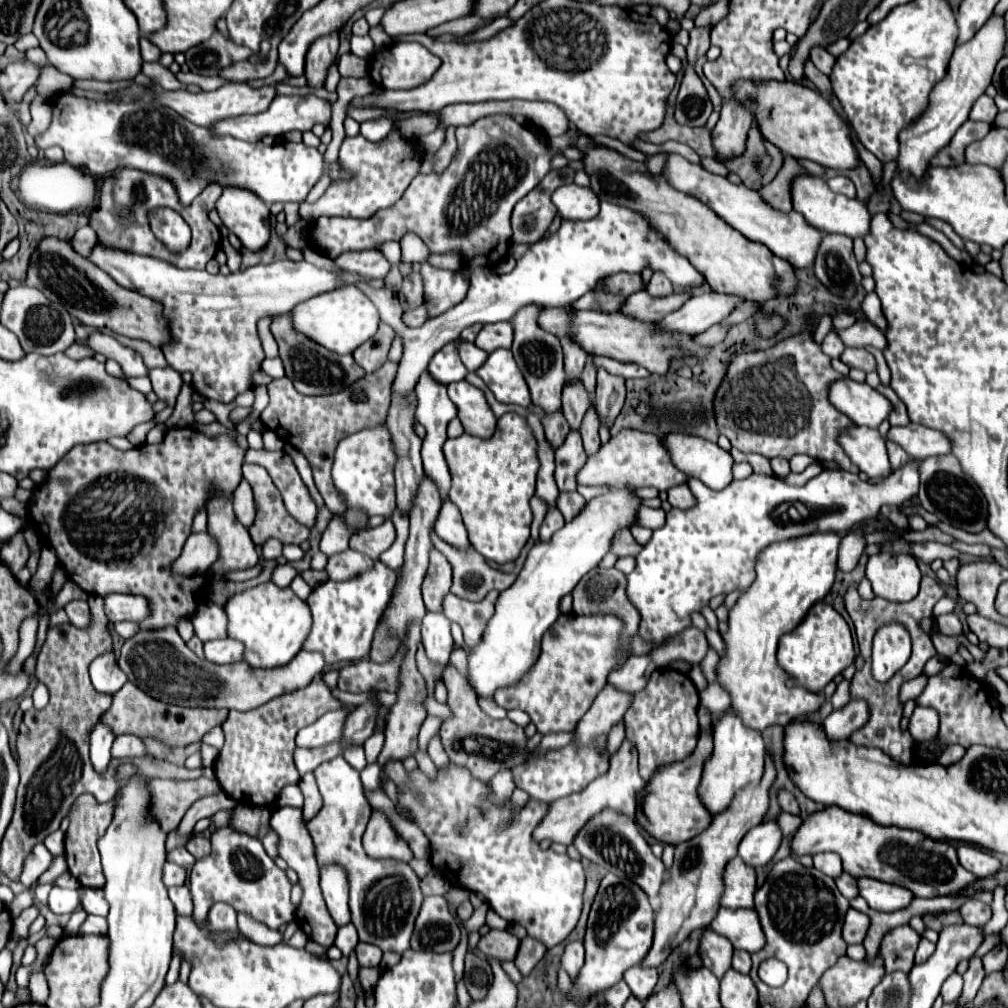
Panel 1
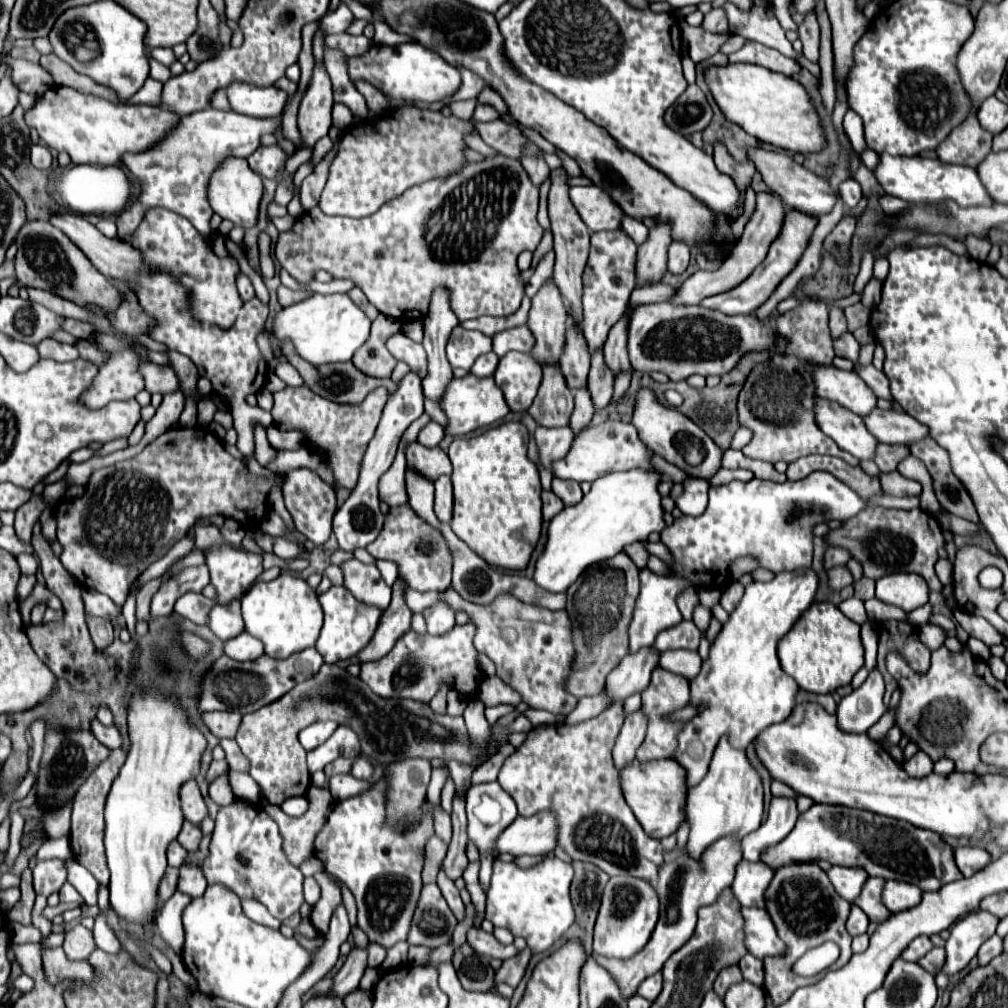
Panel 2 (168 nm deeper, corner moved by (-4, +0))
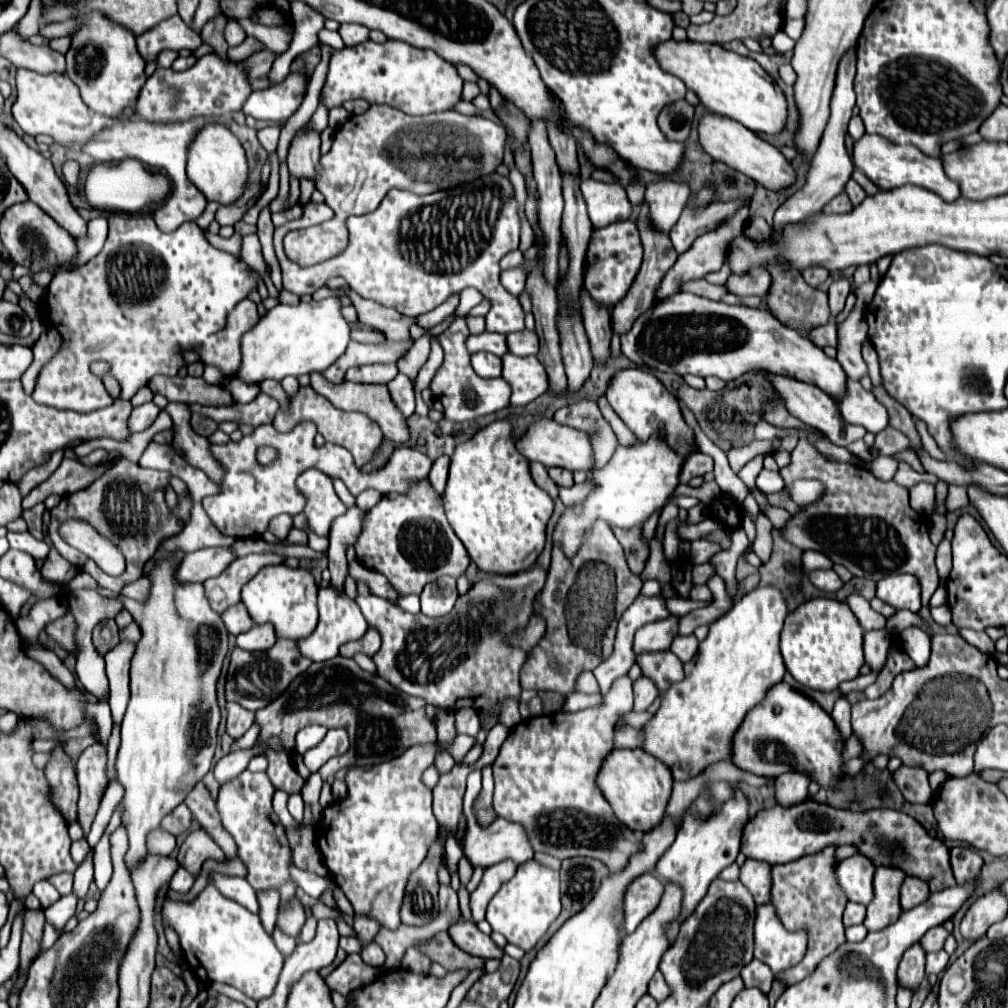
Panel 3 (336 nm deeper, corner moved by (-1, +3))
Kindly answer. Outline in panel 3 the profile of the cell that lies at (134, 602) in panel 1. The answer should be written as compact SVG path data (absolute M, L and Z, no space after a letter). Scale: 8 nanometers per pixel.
M231 546L201 548L183 558L177 578L183 582L205 582L207 578L219 576L235 558L237 556Z

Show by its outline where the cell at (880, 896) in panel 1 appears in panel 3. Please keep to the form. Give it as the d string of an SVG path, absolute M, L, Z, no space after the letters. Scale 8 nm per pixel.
M909 876L901 886L901 908L909 910L911 906L917 906L929 898L929 884L921 878Z

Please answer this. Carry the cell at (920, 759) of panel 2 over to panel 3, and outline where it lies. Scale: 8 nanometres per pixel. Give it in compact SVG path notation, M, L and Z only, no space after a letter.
M901 766L891 774L893 782L897 784L899 792L909 800L909 802L931 802L931 786L927 780L927 772L921 768L909 768Z

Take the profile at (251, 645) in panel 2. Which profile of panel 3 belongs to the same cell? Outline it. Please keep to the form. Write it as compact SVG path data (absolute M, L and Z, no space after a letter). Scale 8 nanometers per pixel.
M257 624L249 632L237 636L237 646L249 652L261 652L261 650L269 650L269 646L273 646L275 640L277 634L271 624Z

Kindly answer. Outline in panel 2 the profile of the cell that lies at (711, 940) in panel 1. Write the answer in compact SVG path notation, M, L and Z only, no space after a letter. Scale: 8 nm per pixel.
M728 965L724 967L720 973L718 973L718 979L714 983L714 989L716 993L720 993L720 997L724 997L726 989L736 983L736 981L742 981L742 973L740 973L740 967L738 965Z

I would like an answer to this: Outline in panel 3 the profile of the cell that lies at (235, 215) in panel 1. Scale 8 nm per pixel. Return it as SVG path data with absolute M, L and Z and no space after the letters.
M205 124L191 140L187 150L187 176L205 194L207 200L219 204L233 204L241 198L247 182L247 158L239 140L223 124Z

